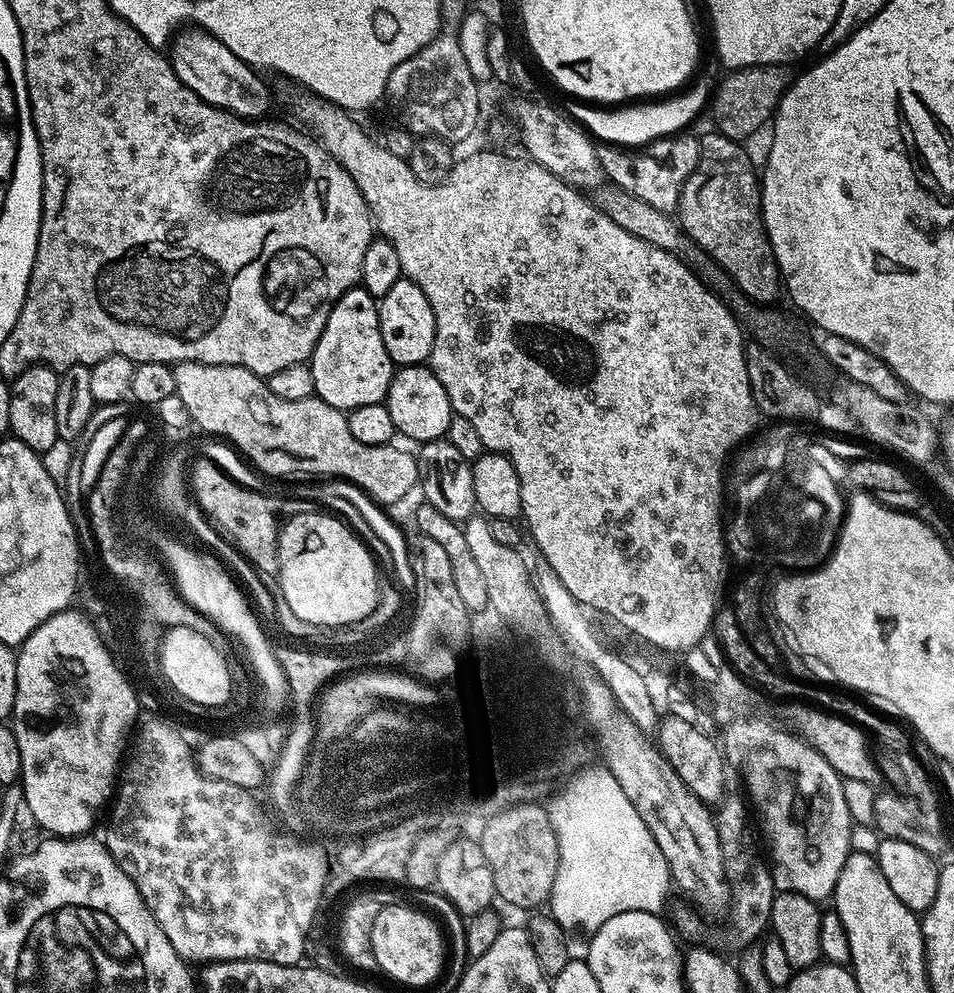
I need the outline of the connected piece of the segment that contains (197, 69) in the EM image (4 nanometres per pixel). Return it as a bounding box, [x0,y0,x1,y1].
[170,30,268,118]

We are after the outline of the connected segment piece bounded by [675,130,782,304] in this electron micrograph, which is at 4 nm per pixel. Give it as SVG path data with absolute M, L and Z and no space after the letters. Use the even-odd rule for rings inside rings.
M715 130L701 135L699 141L698 166L694 166L690 178L686 178L676 204L678 223L701 253L708 255L709 252L746 295L768 304L779 292L781 295L782 280L764 228L762 184L758 172L752 169L752 160L741 141L731 140Z

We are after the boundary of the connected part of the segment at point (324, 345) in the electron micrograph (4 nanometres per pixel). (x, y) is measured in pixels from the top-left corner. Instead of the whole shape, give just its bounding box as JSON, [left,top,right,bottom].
[310,286,394,410]

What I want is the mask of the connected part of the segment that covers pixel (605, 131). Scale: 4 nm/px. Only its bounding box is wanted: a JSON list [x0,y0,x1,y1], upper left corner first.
[566,83,708,147]

